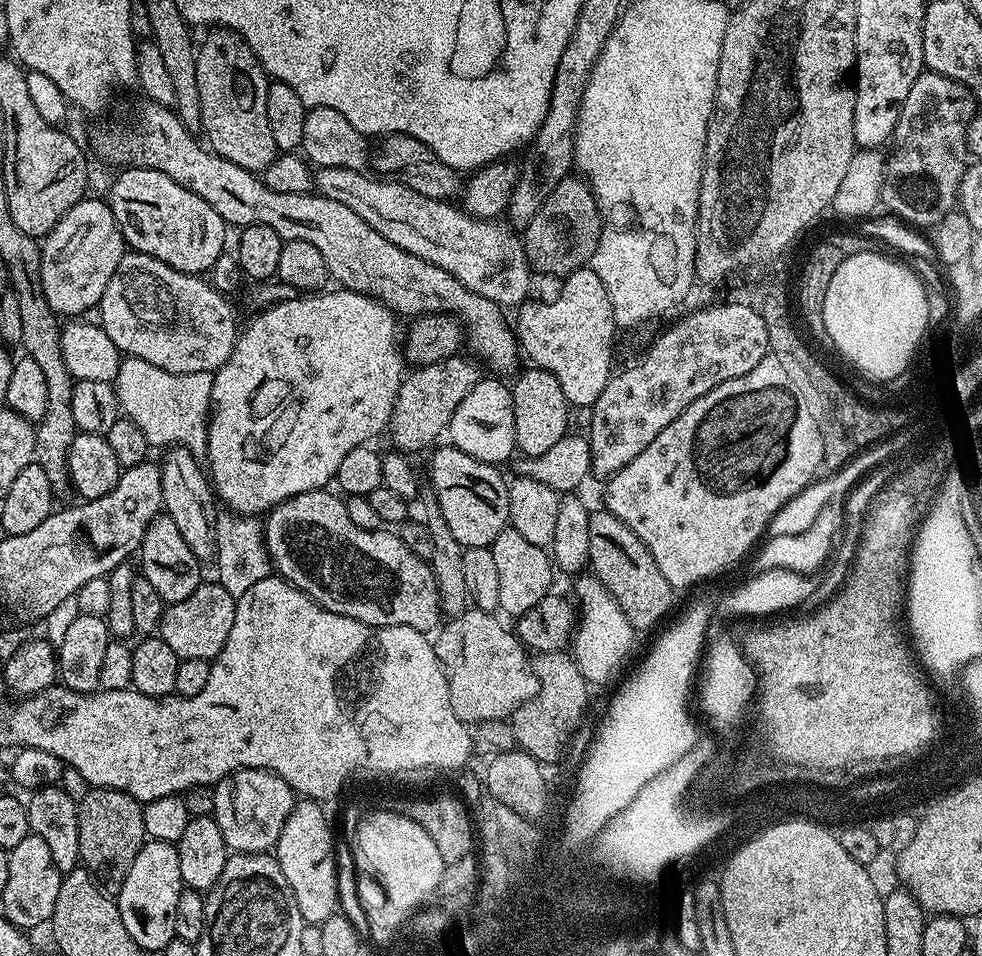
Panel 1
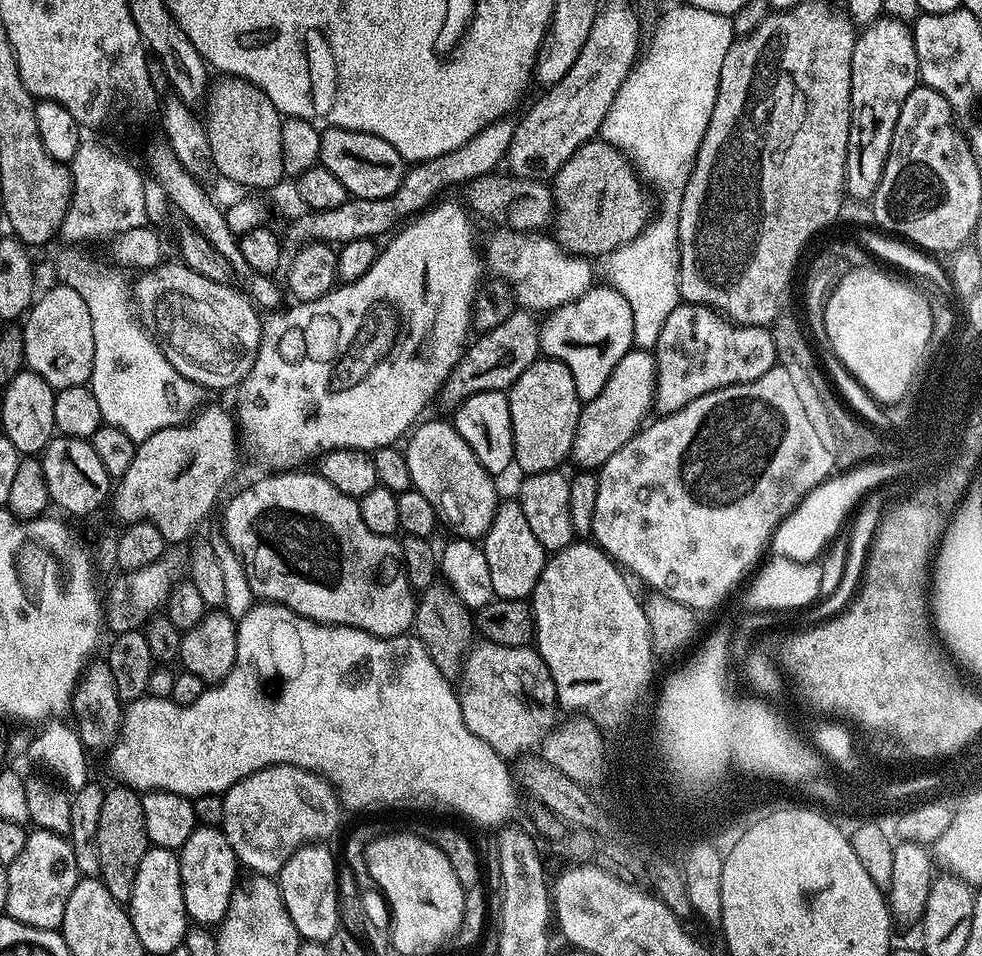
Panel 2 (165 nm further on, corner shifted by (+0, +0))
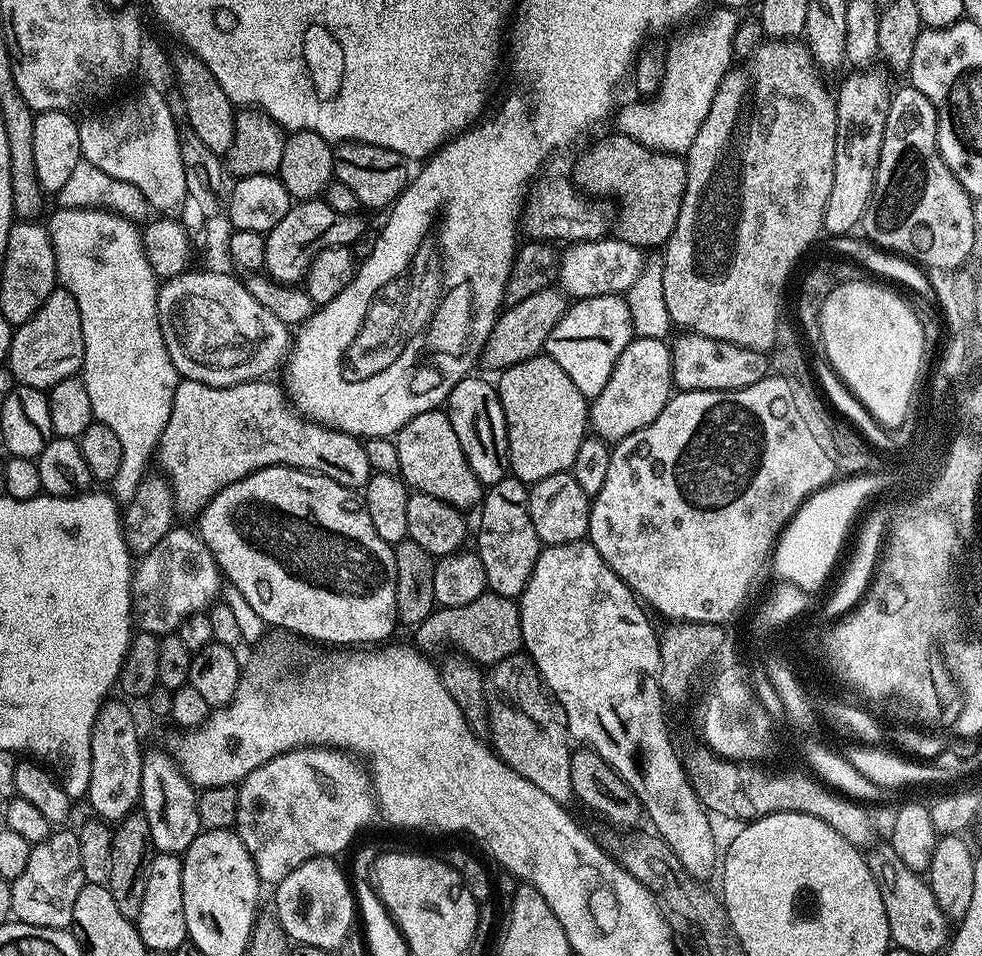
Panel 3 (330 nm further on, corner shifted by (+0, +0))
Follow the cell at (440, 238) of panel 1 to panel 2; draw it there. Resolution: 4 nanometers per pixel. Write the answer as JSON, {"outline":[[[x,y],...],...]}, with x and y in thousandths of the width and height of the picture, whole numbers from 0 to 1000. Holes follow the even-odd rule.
{"outline":[[[509,236],[504,240],[505,244],[497,251],[497,256],[491,259],[491,272],[501,283],[502,290],[508,291],[520,302],[524,317],[531,323],[541,324],[546,328],[557,328],[573,318],[579,318],[588,311],[599,305],[604,300],[603,280],[594,268],[585,268],[574,263],[561,246],[553,247],[553,242],[530,243],[523,238]]]}

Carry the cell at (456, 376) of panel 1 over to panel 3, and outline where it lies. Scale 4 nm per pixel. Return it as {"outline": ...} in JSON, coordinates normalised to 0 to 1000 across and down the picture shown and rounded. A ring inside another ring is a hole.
{"outline":[[[566,299],[548,303],[548,308],[540,308],[540,312],[532,312],[532,316],[514,321],[503,337],[503,345],[499,345],[499,354],[491,369],[492,380],[497,380],[504,387],[512,387],[542,372],[551,371],[560,345],[568,341],[579,321],[579,311]]]}

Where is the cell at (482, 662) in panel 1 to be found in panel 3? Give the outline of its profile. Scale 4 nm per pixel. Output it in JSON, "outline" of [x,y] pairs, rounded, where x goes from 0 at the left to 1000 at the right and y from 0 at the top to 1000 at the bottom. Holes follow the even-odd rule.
{"outline":[[[534,684],[515,688],[496,700],[493,721],[497,731],[499,776],[505,790],[532,810],[532,814],[544,818],[548,826],[560,831],[564,839],[581,842],[585,818],[580,818],[580,797],[585,782],[578,769],[576,747],[555,720],[546,696]]]}

